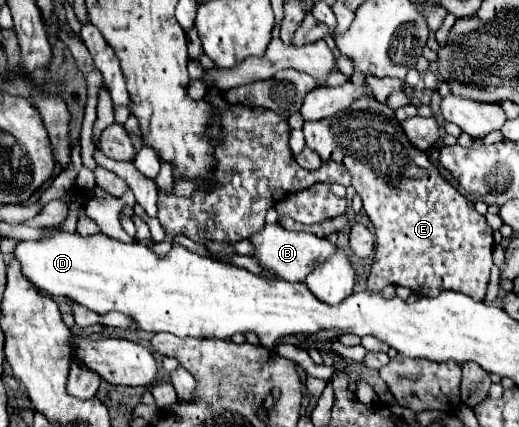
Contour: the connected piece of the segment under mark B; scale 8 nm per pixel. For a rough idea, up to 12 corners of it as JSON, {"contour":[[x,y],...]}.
{"contour":[[267,224],[249,240],[261,268],[303,282],[335,244]]}

